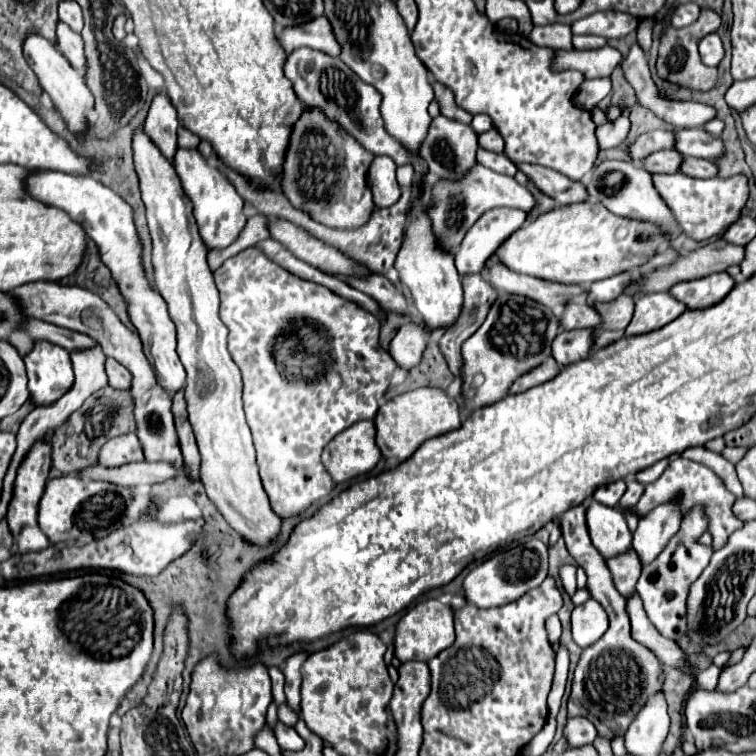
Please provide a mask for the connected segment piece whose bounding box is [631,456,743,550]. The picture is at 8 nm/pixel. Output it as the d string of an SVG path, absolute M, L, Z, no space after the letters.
M679 456L677 460L671 460L671 462L669 462L665 474L663 474L657 482L645 486L645 494L641 496L641 500L637 502L637 506L631 508L631 510L637 510L639 516L645 516L649 510L653 510L655 506L671 500L671 498L677 496L677 494L681 494L681 512L683 512L683 514L685 514L691 506L695 506L695 504L703 504L703 506L707 508L709 532L713 534L713 550L721 548L721 546L727 542L727 538L729 538L737 528L743 526L743 522L733 514L733 502L737 500L737 496L731 494L731 492L725 488L725 484L721 482L721 478L719 478L713 470L709 470L705 464L687 460L687 458L681 458L681 456Z

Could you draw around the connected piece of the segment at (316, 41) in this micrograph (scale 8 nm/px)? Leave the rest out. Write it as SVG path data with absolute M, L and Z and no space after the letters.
M319 16L305 26L297 26L281 32L279 42L287 54L291 54L295 48L301 48L301 46L321 50L335 58L339 58L341 54L341 44L337 42L333 28L329 26L329 18L325 16Z

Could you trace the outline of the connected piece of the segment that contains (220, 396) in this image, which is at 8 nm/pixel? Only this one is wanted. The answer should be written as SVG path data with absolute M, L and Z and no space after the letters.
M139 128L133 136L135 170L147 208L147 224L153 238L155 286L169 306L177 326L177 354L187 370L185 400L201 454L201 482L223 518L253 546L269 546L281 532L281 518L273 514L261 486L251 430L243 412L243 380L227 350L227 326L219 318L219 292L207 264L207 248L197 234L191 200L185 196L175 168Z

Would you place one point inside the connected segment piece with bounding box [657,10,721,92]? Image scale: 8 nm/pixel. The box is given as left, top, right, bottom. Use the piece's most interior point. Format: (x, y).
(679, 62)

